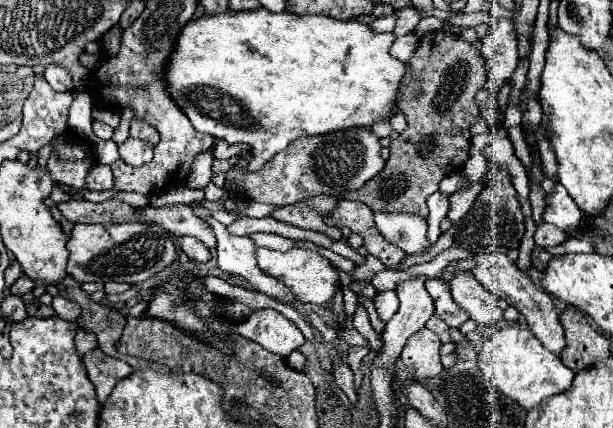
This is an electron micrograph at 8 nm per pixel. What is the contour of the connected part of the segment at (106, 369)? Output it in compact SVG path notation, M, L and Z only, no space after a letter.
M98 348L84 356L84 366L88 370L88 378L94 384L96 400L98 400L100 406L108 400L108 394L116 386L116 380L122 380L122 378L126 378L134 372L132 366L128 366L122 360L104 356Z

